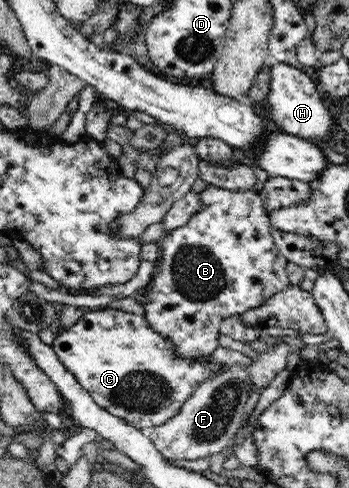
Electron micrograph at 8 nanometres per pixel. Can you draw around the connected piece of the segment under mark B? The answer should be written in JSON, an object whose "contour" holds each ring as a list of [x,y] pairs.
{"contour":[[[209,185],[205,190],[200,192],[200,194],[203,208],[201,208],[191,220],[188,220],[180,227],[170,230],[169,234],[163,237],[159,242],[161,260],[160,272],[153,280],[149,295],[143,300],[143,315],[146,317],[146,321],[150,324],[151,328],[155,329],[155,332],[163,332],[163,336],[167,336],[166,339],[170,340],[171,344],[175,344],[174,351],[179,352],[179,356],[210,356],[211,353],[220,346],[217,342],[217,338],[219,338],[221,322],[223,322],[227,316],[238,316],[250,308],[258,307],[261,303],[267,302],[274,294],[290,286],[286,272],[288,260],[281,254],[279,247],[275,244],[271,227],[269,227],[270,221],[268,220],[268,216],[266,216],[263,200],[260,198],[258,189],[255,188],[253,191],[236,191]]]}

